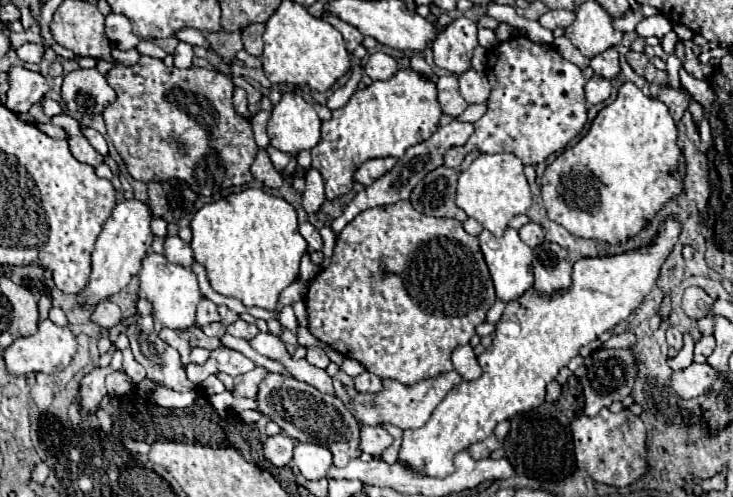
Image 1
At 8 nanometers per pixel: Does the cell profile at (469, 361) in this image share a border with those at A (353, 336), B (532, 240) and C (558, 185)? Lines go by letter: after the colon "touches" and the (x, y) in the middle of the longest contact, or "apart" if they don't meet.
A: touches (452, 352)
B: apart
C: apart

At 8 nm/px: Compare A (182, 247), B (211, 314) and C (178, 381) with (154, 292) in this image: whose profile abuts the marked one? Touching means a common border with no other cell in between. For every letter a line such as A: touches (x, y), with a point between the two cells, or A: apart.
A: touches (175, 263)
B: touches (195, 310)
C: touches (151, 306)

